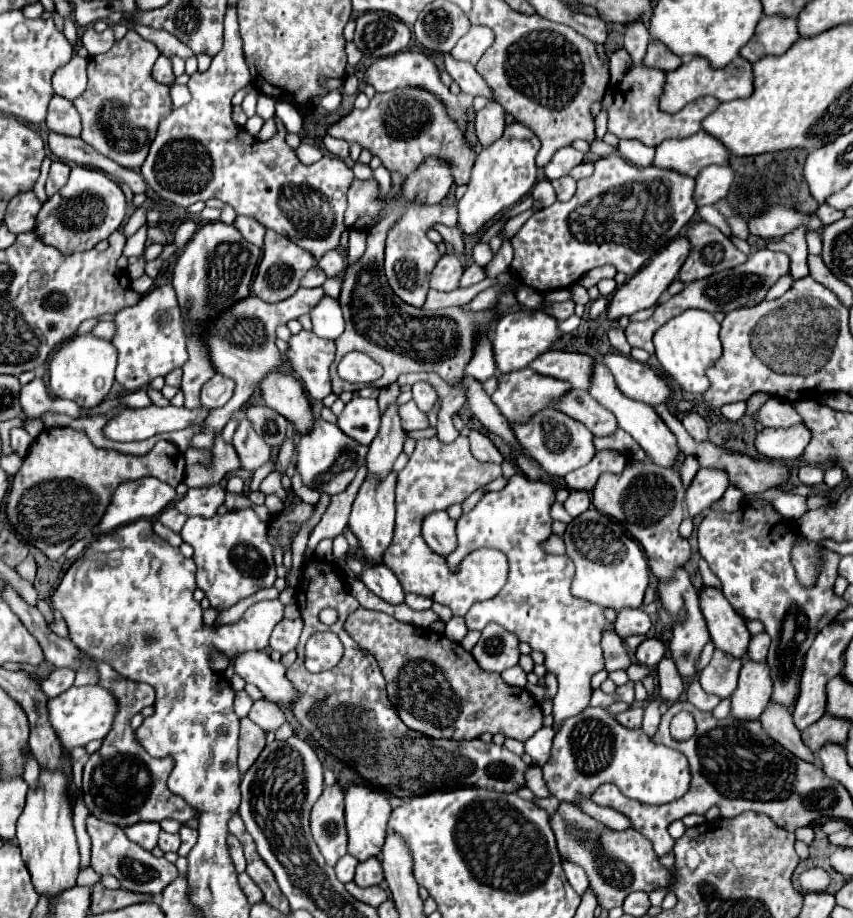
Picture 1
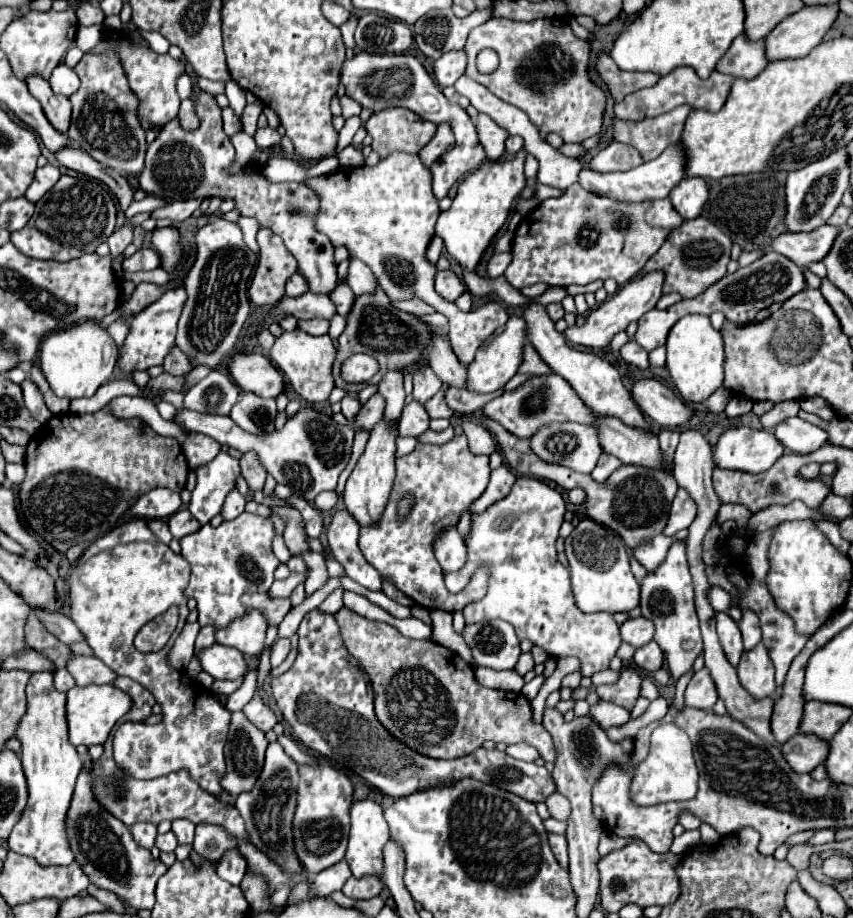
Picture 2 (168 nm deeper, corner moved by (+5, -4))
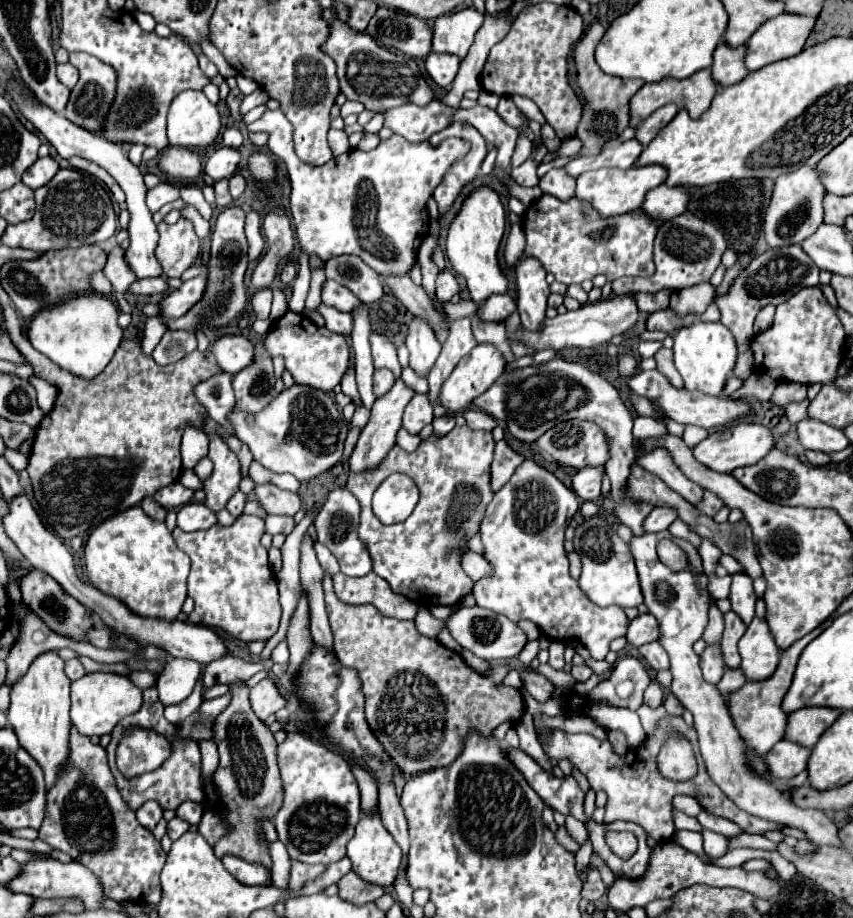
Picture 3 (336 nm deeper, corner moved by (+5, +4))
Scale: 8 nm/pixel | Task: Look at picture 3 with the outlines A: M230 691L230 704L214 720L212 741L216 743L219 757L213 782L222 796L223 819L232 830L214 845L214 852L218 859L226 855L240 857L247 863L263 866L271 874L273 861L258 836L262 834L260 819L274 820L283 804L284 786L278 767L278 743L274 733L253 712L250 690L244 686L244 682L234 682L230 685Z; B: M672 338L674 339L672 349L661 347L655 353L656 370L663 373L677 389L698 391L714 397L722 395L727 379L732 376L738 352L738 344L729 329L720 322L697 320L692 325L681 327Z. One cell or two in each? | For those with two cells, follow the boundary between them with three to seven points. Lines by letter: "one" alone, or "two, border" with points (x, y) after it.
A: one
B: two, border (672, 348), (673, 363), (680, 374), (684, 387)

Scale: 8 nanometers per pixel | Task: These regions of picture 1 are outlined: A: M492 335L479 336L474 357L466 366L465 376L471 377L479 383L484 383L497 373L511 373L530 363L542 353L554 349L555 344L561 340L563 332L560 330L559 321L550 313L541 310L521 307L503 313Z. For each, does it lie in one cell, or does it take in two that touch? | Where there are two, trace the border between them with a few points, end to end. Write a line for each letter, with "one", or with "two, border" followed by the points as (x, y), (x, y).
A: two, border (490, 336), (493, 359), (498, 372)

